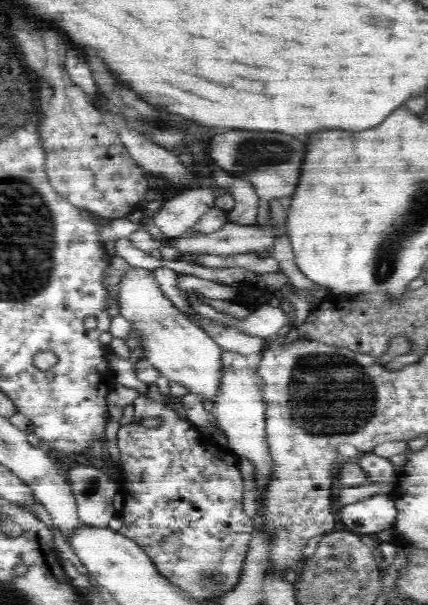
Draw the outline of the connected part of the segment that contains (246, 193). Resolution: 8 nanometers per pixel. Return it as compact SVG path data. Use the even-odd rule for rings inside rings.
M213 170L210 177L216 182L216 186L227 191L235 199L237 207L236 218L241 226L255 225L259 206L259 197L252 184L229 174L227 171Z

